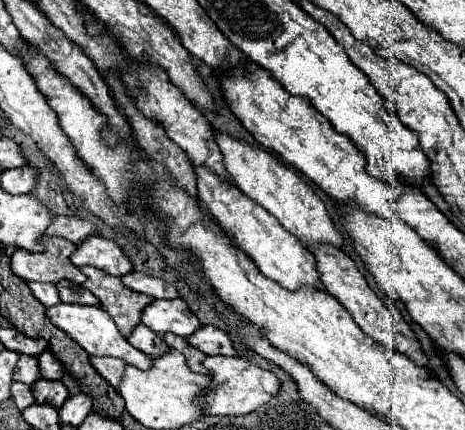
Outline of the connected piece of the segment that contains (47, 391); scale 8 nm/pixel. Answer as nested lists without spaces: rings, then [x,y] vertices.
[[[39,379],[33,385],[33,397],[37,403],[47,403],[55,409],[59,409],[63,405],[63,401],[67,399],[67,389],[61,381],[47,381],[47,379]]]

